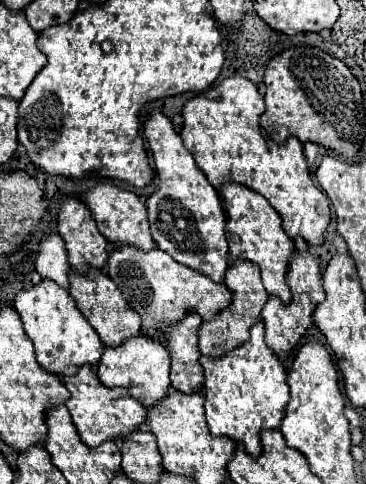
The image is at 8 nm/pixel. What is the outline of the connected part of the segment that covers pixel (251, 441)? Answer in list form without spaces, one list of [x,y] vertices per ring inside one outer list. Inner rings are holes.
[[[257,322],[251,328],[251,338],[243,346],[239,346],[237,350],[231,350],[227,356],[223,356],[223,358],[201,356],[201,366],[203,366],[203,374],[205,374],[205,386],[203,386],[205,420],[207,420],[207,426],[209,426],[211,434],[213,436],[227,436],[227,438],[231,438],[235,442],[243,442],[247,454],[257,458],[261,454],[261,450],[263,450],[259,434],[263,430],[275,430],[275,428],[281,426],[281,420],[285,416],[283,412],[285,412],[285,406],[289,402],[287,374],[285,374],[285,368],[281,366],[279,358],[265,344],[263,322]]]

